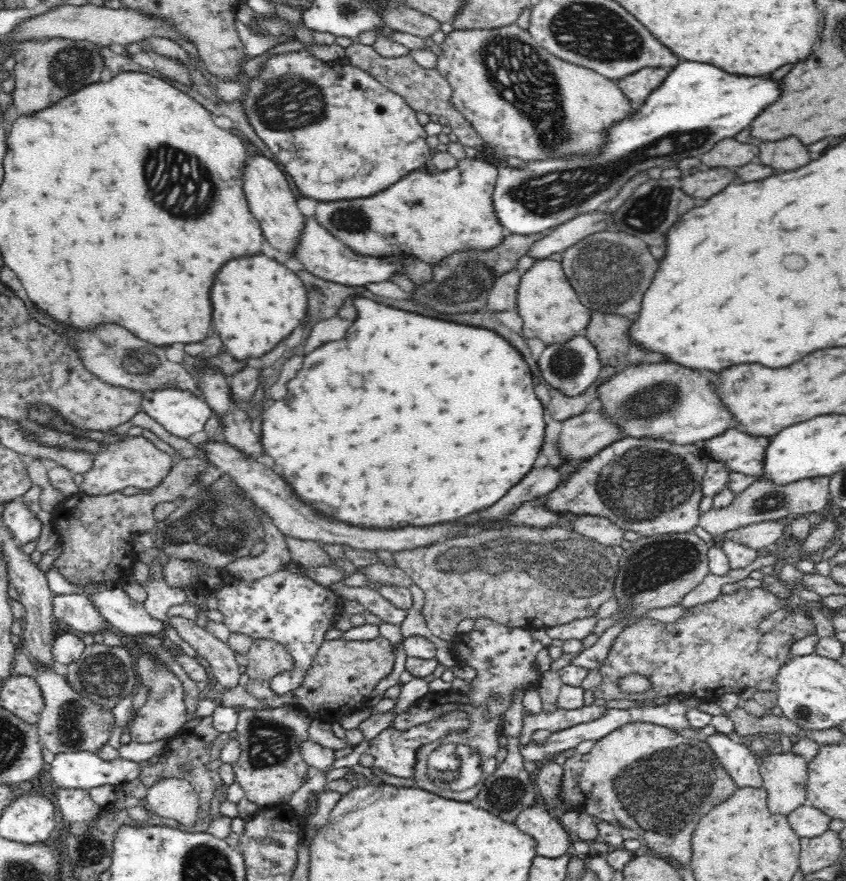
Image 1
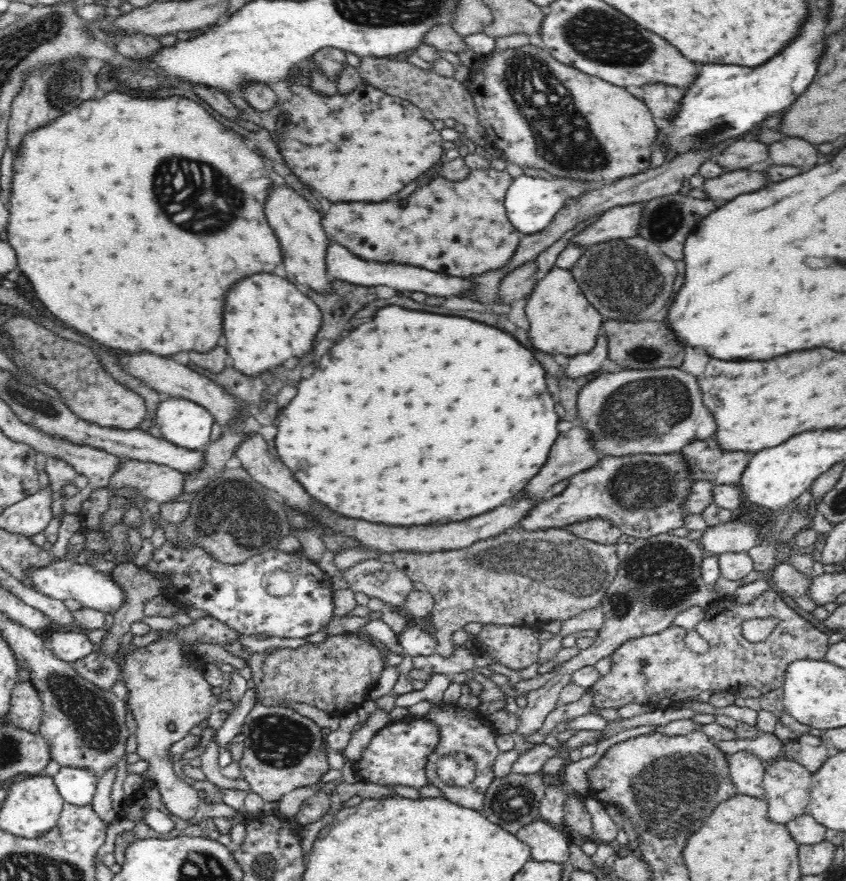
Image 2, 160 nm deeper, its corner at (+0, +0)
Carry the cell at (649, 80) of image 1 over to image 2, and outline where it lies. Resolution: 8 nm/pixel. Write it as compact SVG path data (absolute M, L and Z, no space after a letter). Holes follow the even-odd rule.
M652 83L644 85L642 92L644 92L643 102L655 118L675 119L681 109L684 90L664 83Z

